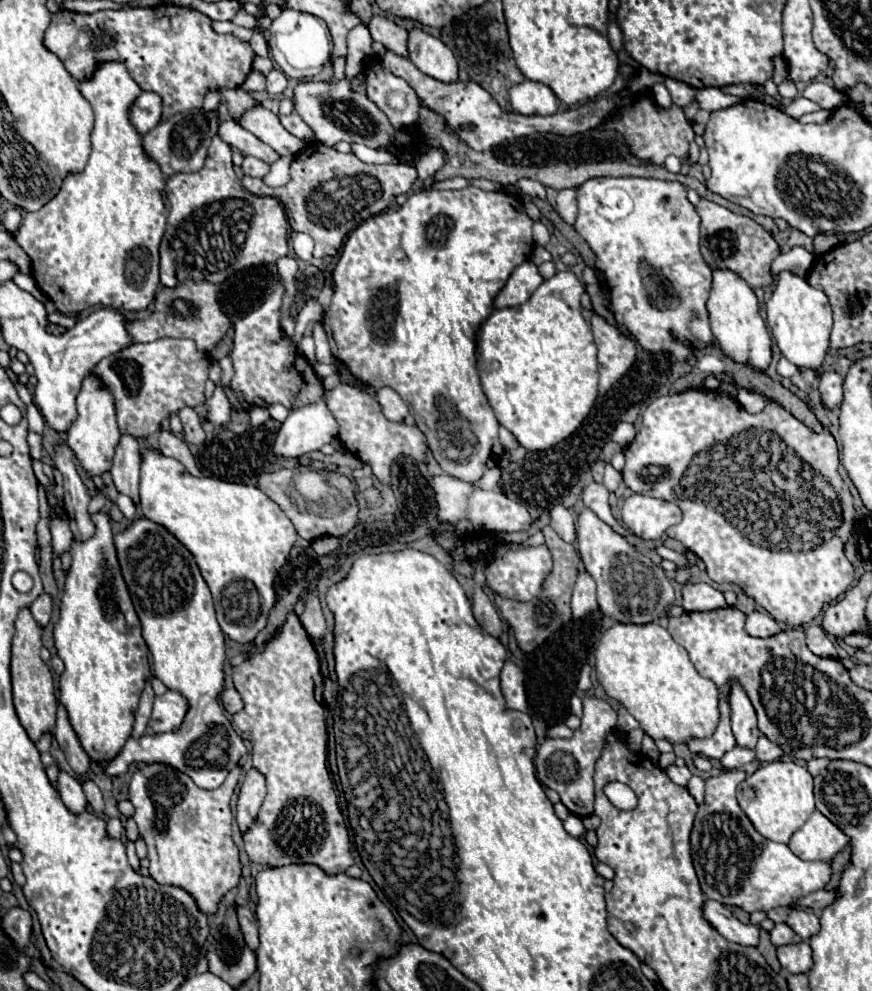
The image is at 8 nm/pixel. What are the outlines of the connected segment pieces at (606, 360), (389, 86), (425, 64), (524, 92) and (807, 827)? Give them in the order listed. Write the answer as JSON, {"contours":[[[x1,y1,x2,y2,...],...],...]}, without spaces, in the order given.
{"contours":[[[596,313,592,315,592,331,598,345,600,393,606,393,632,367,636,359,636,343]],[[368,61,364,75,368,97,388,115,396,129,412,129,418,125,418,97,404,79,384,71,380,61]],[[412,29,408,47,410,47,410,61,422,73,444,83,458,81,458,61,454,53,440,39,420,29]],[[524,81,508,89,510,105,520,115,552,115,556,113,558,99,556,95,542,83]],[[818,809,810,819,792,835,788,847,794,855,806,861,830,861,848,843,844,831,840,831]]]}

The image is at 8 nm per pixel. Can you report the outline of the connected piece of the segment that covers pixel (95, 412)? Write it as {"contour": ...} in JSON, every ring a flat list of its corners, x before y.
{"contour":[[88,375,82,383,82,391,80,391,76,403,78,403,78,417,68,431,66,443,74,451,82,471,86,473,86,477,90,477,90,479,102,477,106,471,112,469,114,451,116,451,116,445,120,441,120,431,116,425,114,397,110,391,106,391,102,387,102,383,94,375]]}

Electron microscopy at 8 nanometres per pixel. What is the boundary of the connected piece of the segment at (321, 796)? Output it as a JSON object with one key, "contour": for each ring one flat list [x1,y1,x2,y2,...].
{"contour":[[294,611,288,613,286,621,266,643,264,651,248,653,248,657,234,667,234,687,244,699,244,709,234,715,234,723,242,731,250,733,254,767,266,775,268,785,268,793,254,819,254,825,244,831,244,849,252,863,268,867,310,863,324,869,328,875,336,875,344,873,354,861,350,855,348,831,338,807,334,783,326,769,328,733,322,703,322,675,318,667,316,649]]}

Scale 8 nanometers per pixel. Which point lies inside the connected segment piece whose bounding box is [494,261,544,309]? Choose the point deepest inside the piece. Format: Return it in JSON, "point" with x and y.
{"point":[525,279]}

